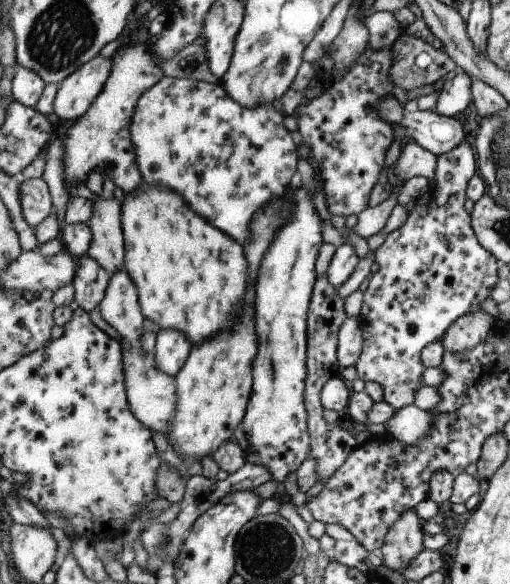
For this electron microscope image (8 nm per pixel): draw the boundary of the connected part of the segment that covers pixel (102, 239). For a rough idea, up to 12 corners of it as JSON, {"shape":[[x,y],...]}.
{"shape":[[98,198],[89,255],[111,275],[126,265],[123,202]]}

